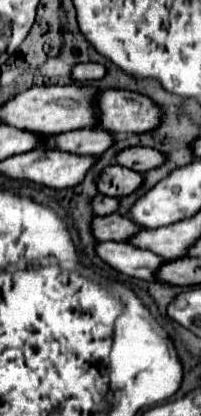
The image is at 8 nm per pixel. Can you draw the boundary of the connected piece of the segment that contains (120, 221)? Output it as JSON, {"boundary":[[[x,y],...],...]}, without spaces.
{"boundary":[[[121,214],[93,218],[93,234],[99,242],[105,242],[105,240],[129,242],[141,230],[143,230],[143,226],[137,226],[137,222],[133,222]]]}

